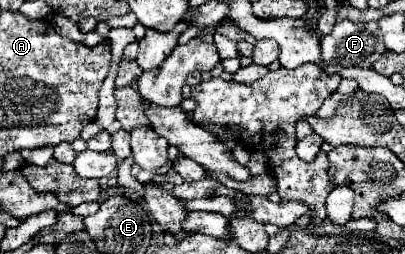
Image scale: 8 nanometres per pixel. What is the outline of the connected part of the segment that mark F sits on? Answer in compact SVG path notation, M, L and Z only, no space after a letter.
M337 24L331 34L321 38L321 62L343 68L371 68L385 54L379 24Z

